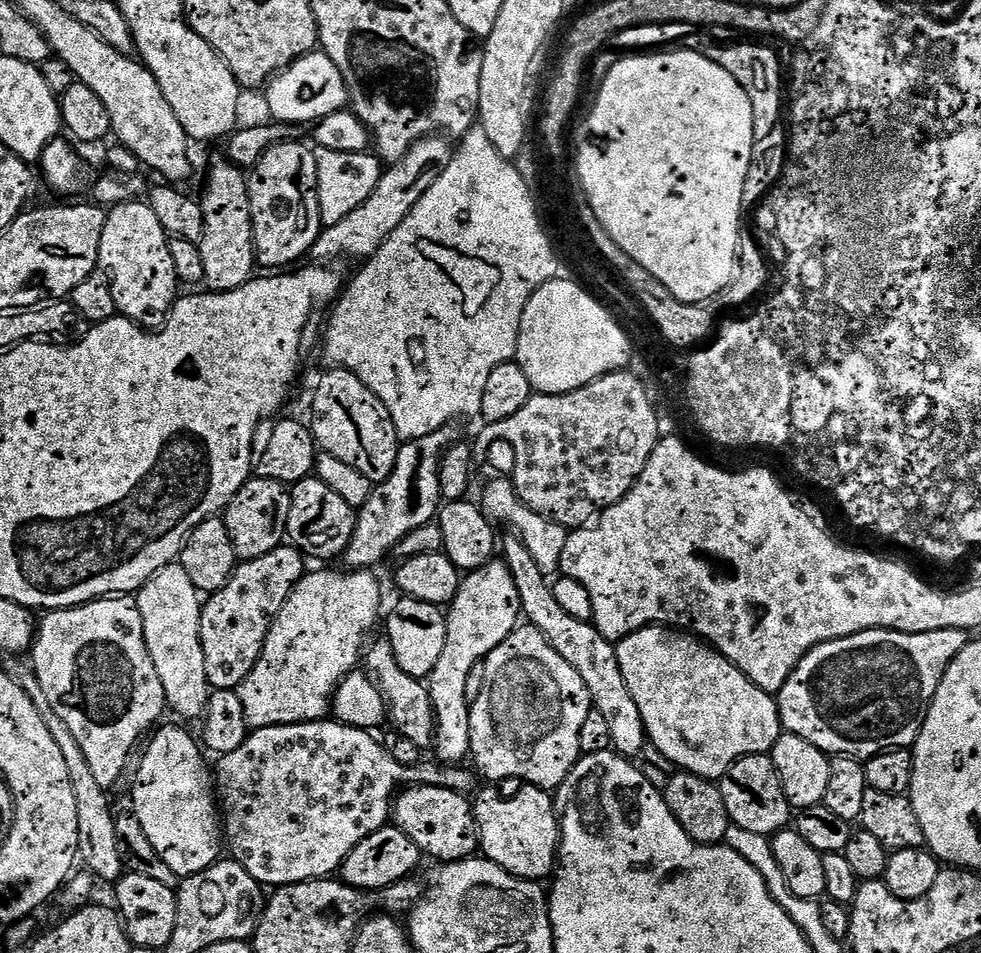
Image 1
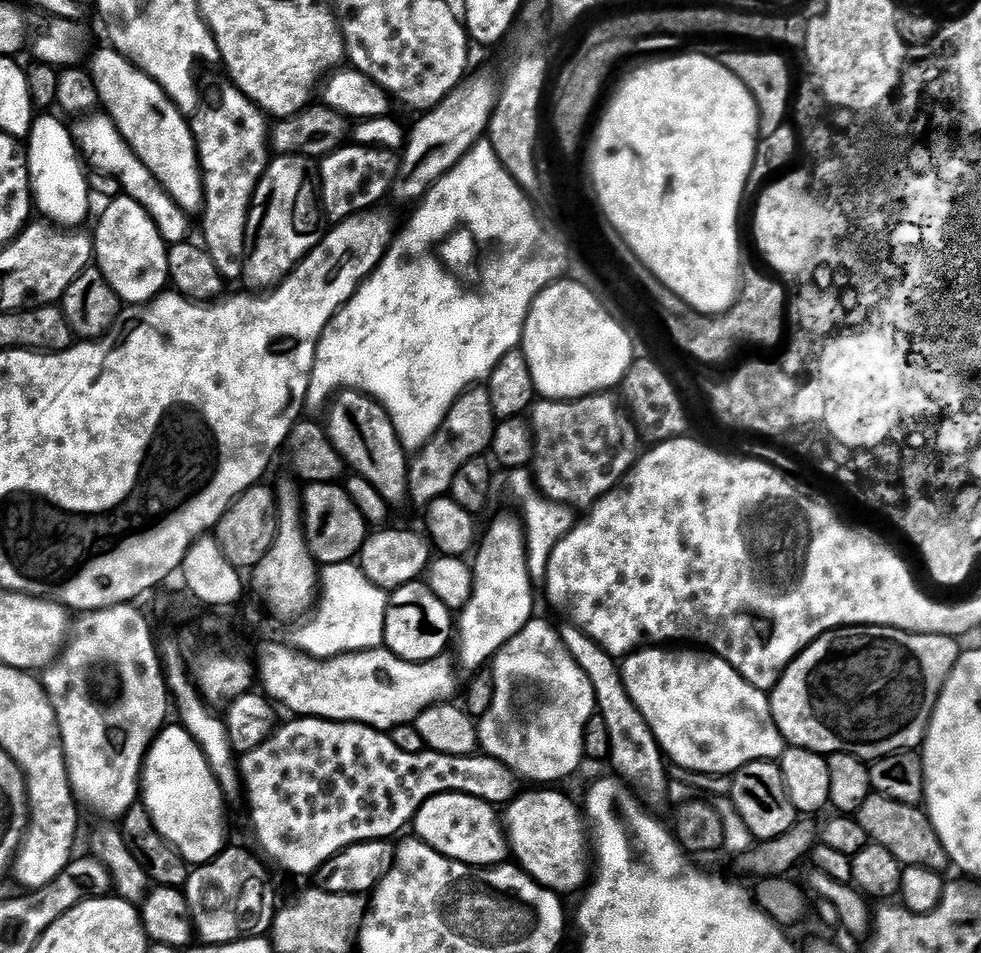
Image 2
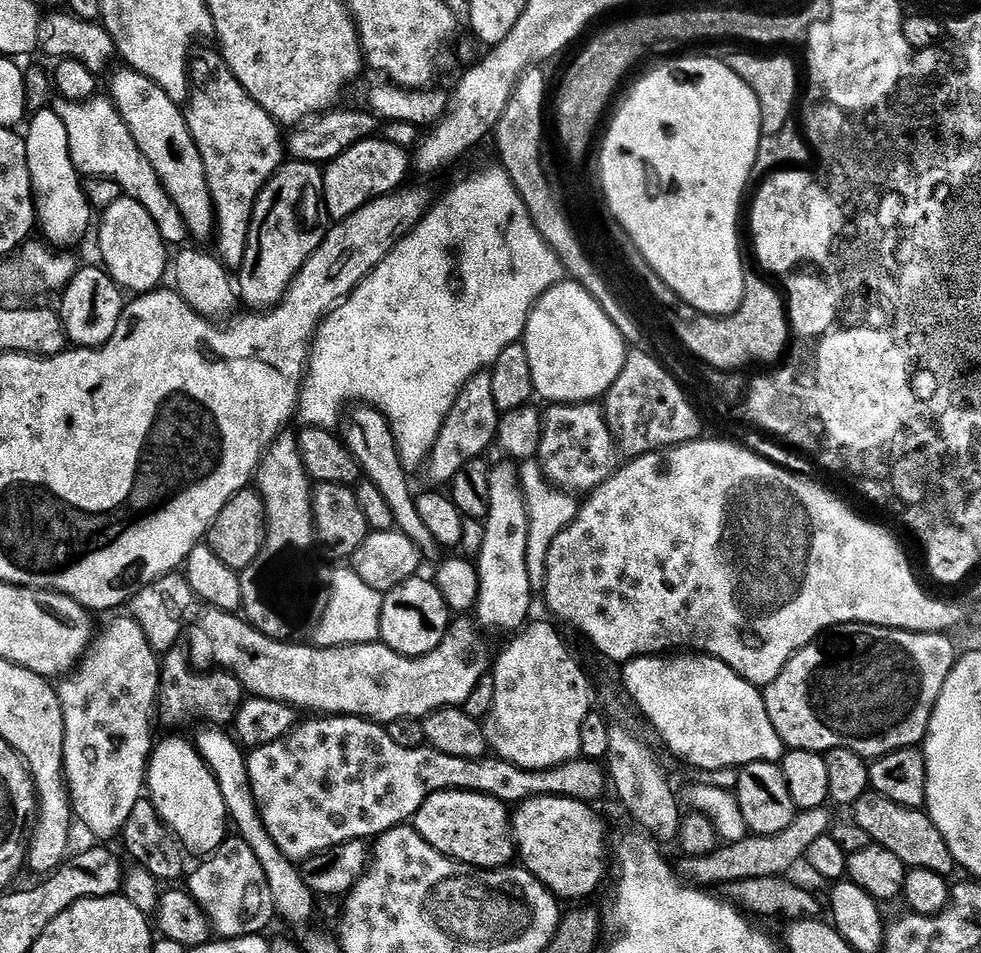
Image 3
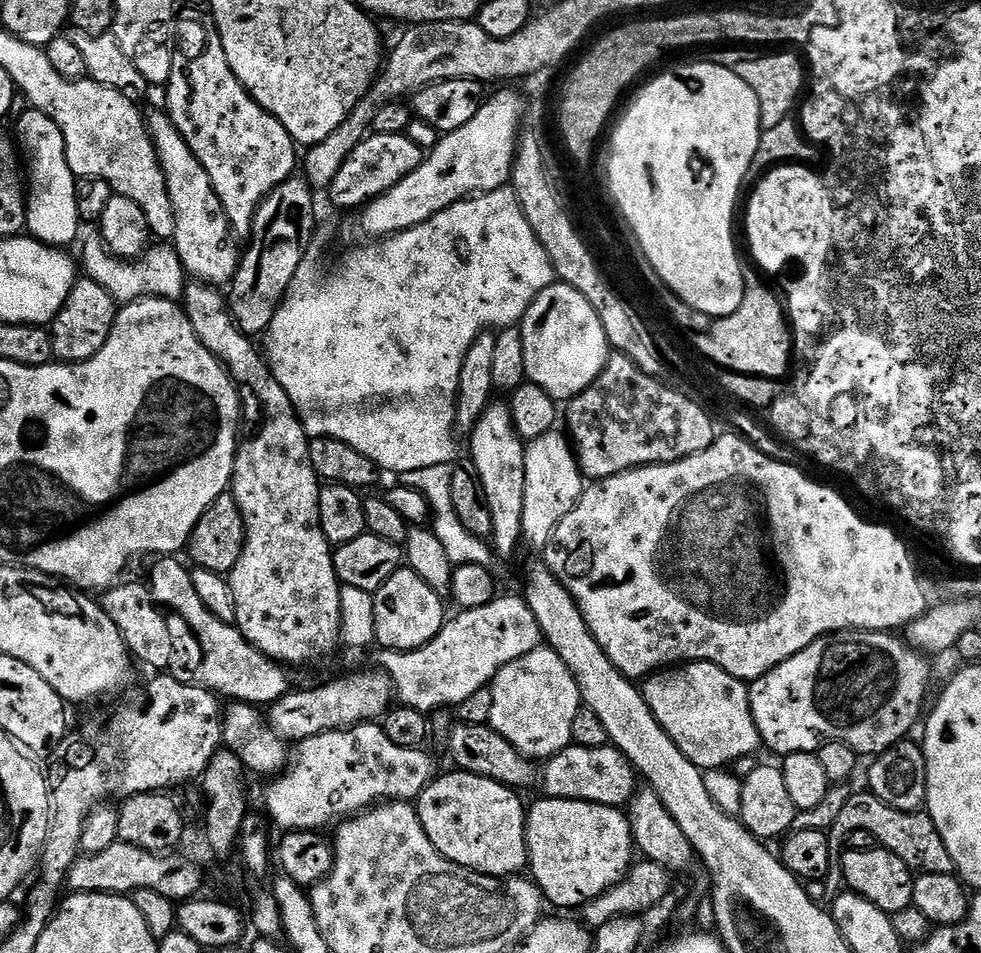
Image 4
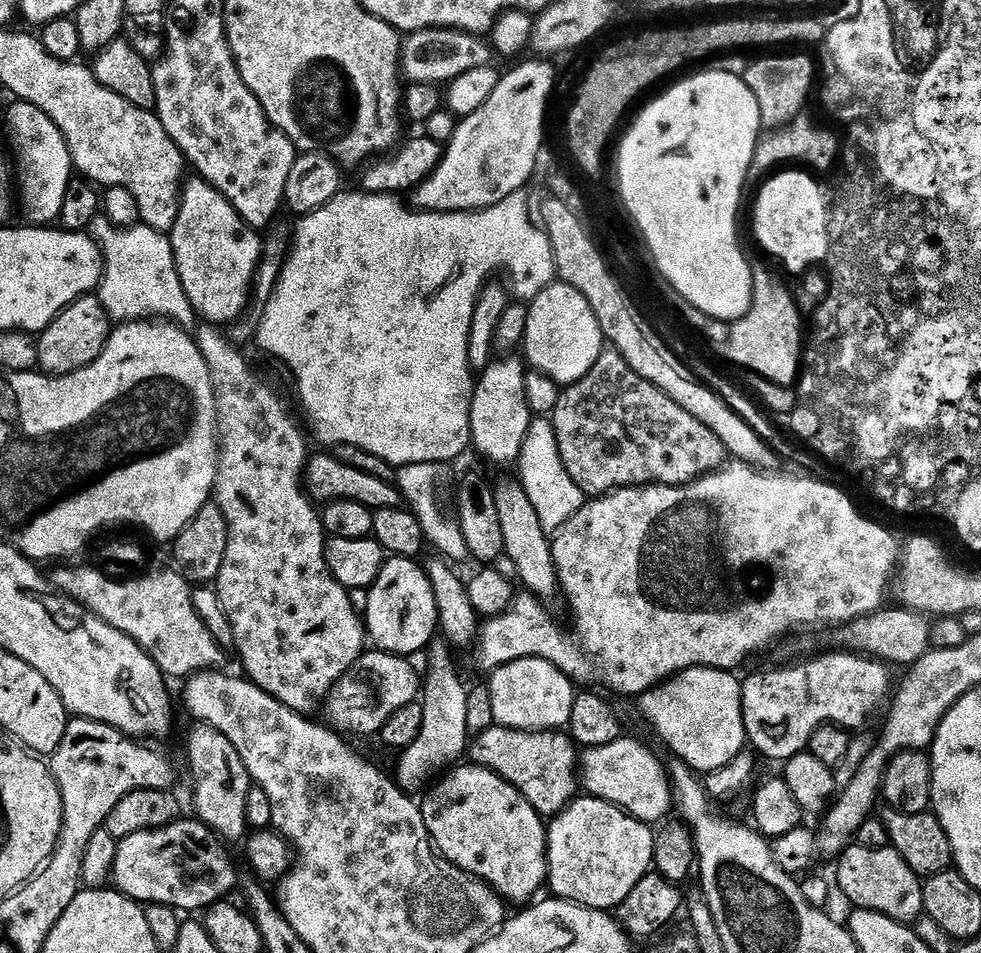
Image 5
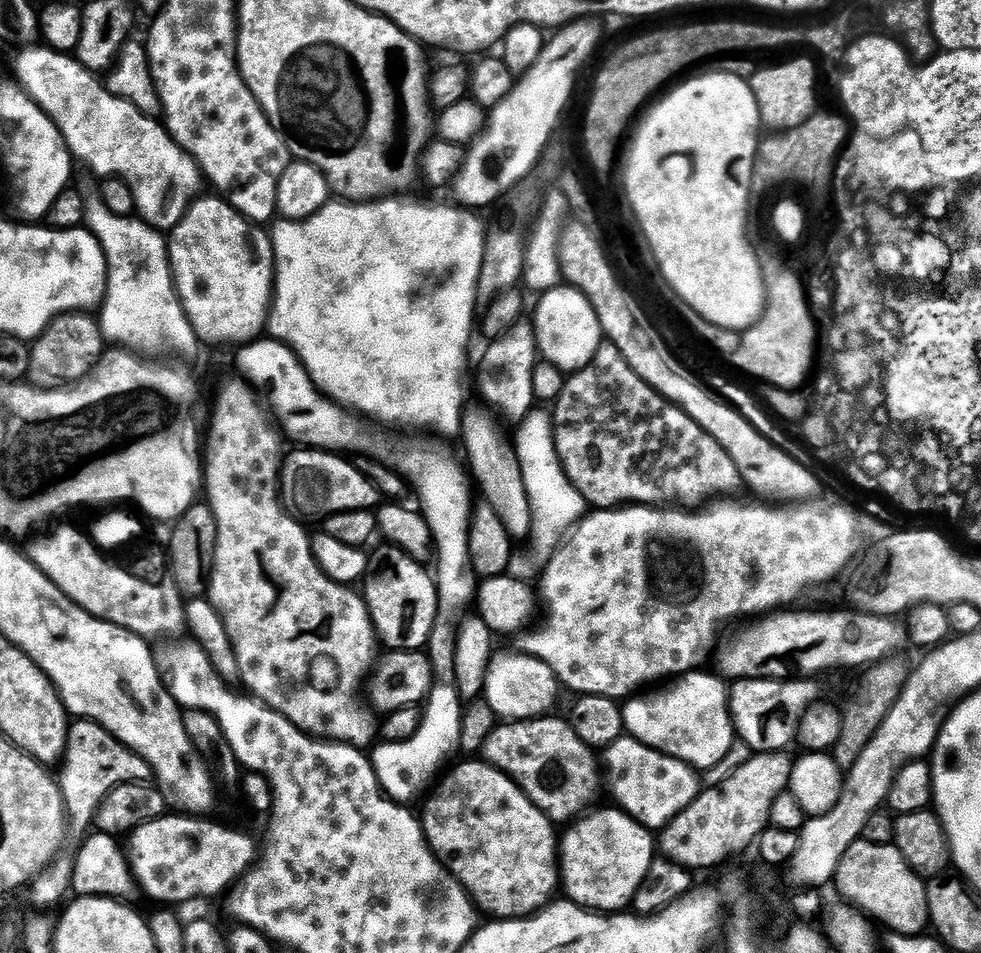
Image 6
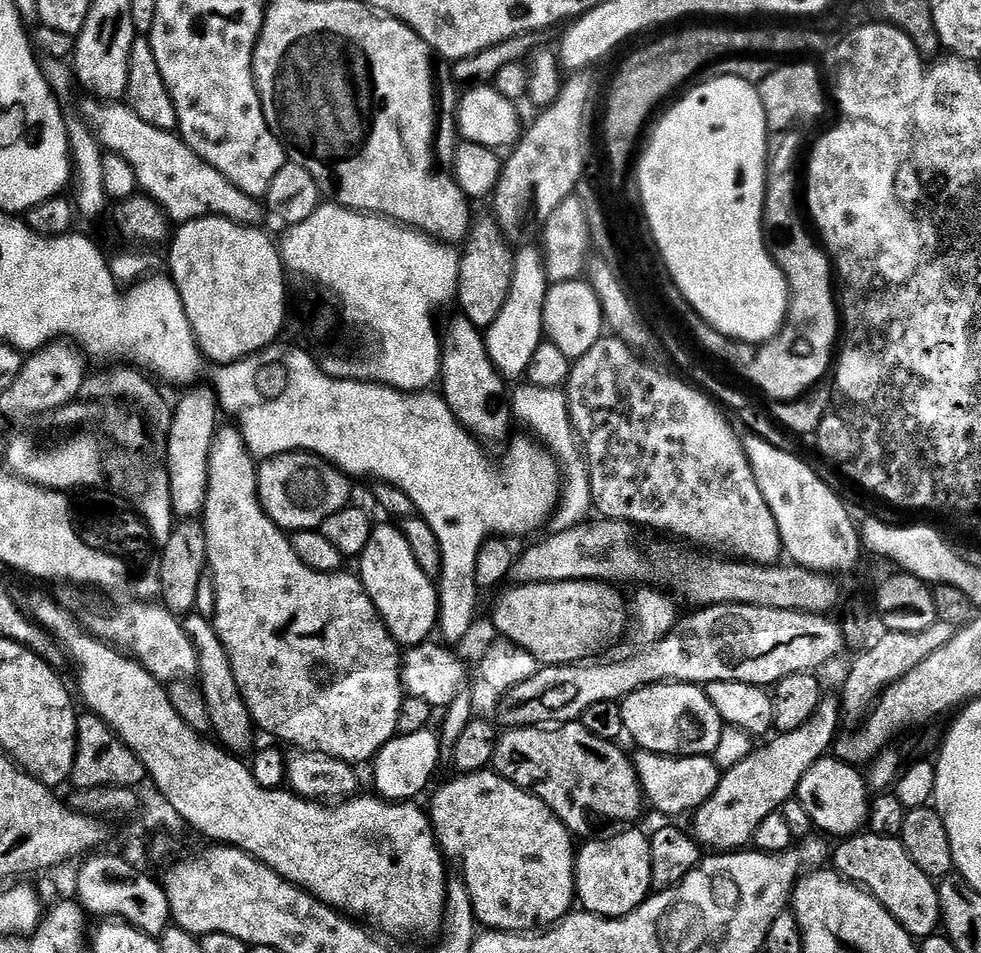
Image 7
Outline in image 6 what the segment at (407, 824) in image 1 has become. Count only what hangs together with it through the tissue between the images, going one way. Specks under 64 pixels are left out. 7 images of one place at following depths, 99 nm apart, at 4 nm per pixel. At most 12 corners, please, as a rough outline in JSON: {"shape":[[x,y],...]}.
{"shape":[[458,765],[422,812],[496,920],[547,908],[558,832],[505,772]]}

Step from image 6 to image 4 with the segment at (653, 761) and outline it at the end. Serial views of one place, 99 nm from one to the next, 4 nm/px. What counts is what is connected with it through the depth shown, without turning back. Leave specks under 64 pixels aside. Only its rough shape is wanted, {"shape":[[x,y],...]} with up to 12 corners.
{"shape":[[614,747],[563,748],[542,768],[545,797],[627,805],[638,788]]}

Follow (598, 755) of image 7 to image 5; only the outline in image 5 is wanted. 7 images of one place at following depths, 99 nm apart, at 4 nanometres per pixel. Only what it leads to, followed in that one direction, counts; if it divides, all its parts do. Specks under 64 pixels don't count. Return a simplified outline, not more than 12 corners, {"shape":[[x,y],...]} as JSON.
{"shape":[[493,726],[471,763],[542,818],[578,796],[578,748],[556,732]]}

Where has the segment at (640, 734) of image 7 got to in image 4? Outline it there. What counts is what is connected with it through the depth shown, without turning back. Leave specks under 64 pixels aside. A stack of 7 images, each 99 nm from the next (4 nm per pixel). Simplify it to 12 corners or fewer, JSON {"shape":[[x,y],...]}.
{"shape":[[707,660],[642,684],[678,750],[701,770],[762,741],[745,681]]}

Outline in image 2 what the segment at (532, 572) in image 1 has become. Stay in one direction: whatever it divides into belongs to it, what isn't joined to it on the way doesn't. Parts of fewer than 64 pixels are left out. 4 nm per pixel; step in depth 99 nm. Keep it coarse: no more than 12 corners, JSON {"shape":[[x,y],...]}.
{"shape":[[576,625],[559,633],[594,686],[610,764],[627,779],[664,755],[625,688],[617,659]]}

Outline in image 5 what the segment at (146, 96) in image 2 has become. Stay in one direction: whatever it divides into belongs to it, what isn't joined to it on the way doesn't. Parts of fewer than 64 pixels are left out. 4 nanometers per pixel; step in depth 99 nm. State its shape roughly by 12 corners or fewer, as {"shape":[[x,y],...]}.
{"shape":[[213,184],[183,185],[170,233],[201,321],[237,323],[262,236]]}

